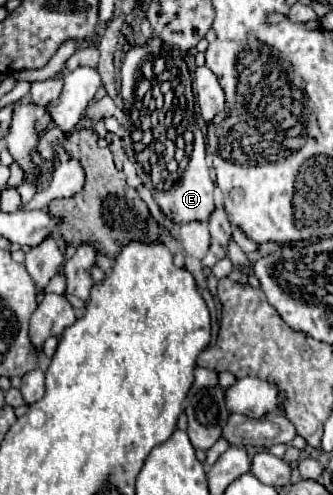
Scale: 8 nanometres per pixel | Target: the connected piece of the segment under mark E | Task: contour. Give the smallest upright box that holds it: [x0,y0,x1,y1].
[154,129,214,223]

